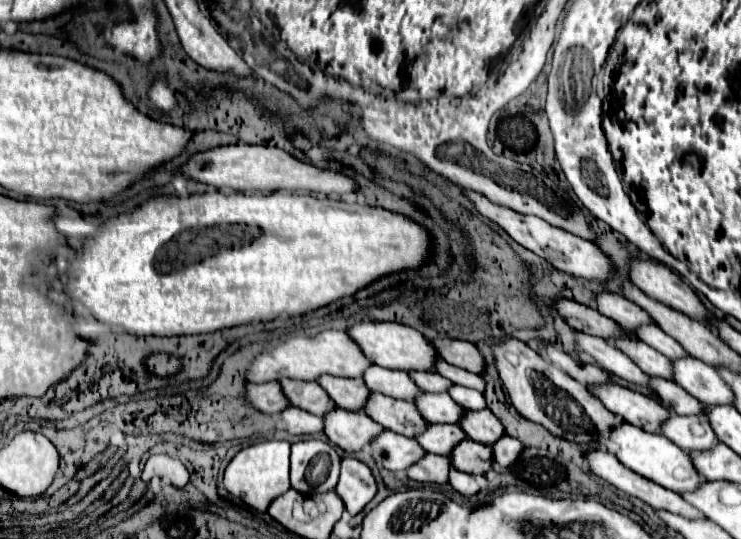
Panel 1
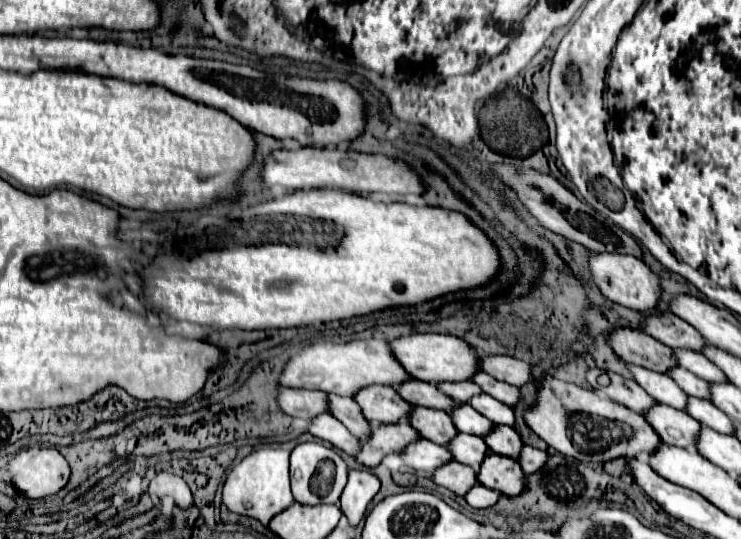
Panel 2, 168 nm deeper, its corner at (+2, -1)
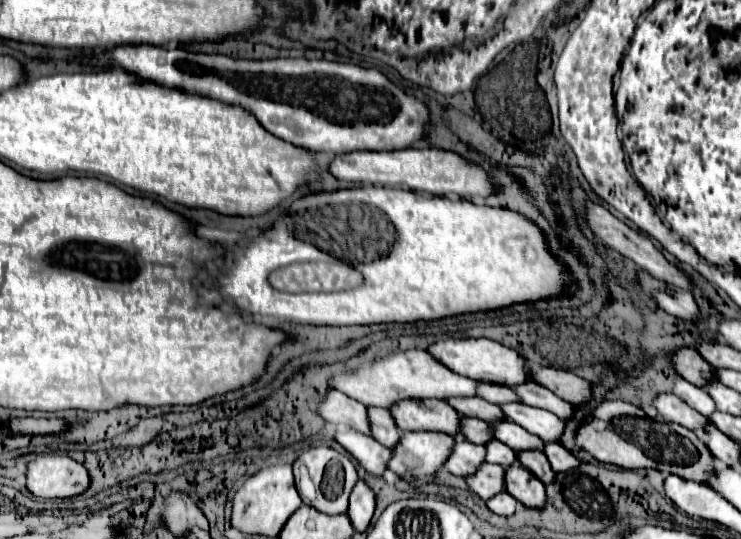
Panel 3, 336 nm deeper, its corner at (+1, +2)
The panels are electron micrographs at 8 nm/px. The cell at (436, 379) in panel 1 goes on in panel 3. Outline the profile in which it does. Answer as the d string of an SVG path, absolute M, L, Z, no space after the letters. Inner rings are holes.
M480 384L480 396L482 396L484 400L492 402L492 404L522 402L520 396L518 396L514 390L506 388L506 386L496 386L496 384L492 384L492 386L484 386L484 384Z

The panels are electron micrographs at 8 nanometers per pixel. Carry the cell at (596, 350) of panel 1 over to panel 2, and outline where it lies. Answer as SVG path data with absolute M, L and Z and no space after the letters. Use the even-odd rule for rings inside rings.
M623 363L623 365L633 375L635 383L639 383L655 401L671 405L675 409L683 409L687 395L665 373L643 369L643 367L631 365L631 363Z

